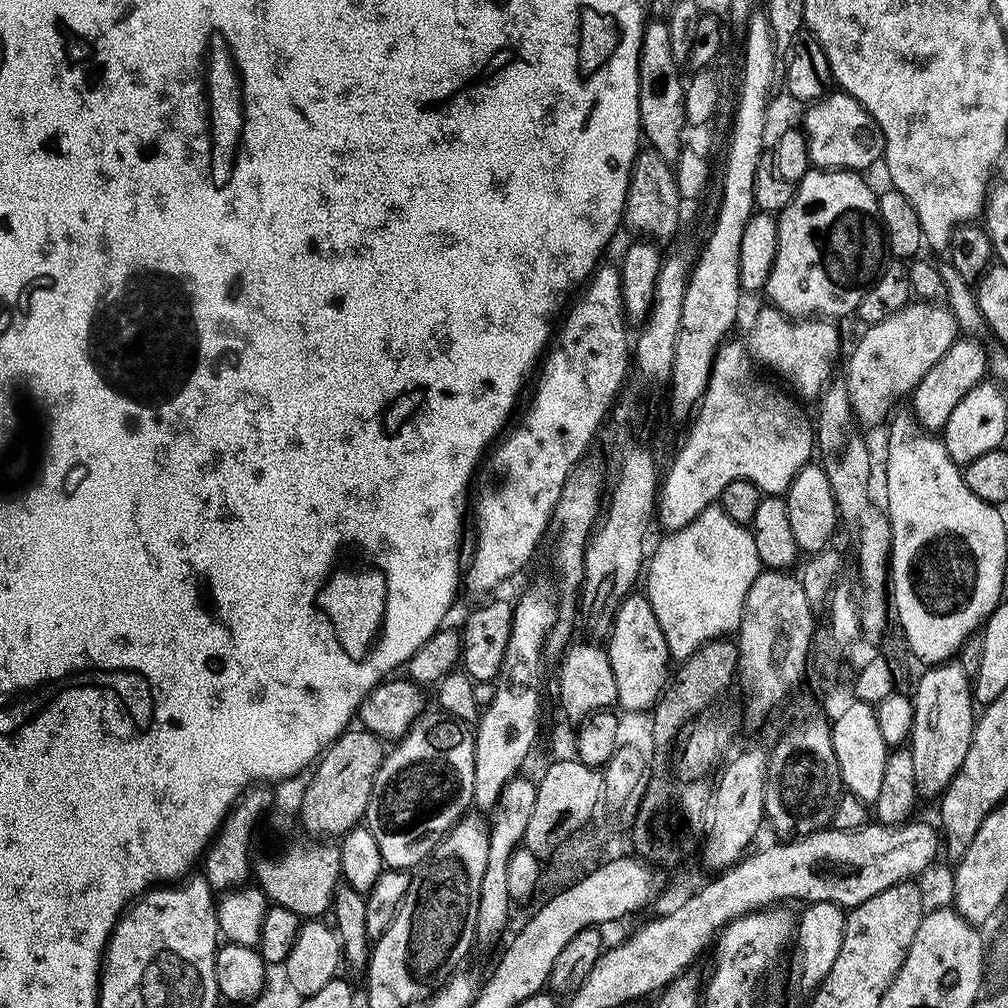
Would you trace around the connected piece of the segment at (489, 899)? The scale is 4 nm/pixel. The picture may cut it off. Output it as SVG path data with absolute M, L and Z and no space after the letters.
M521 774L513 778L502 790L496 807L491 813L492 824L488 828L488 853L486 854L486 874L482 874L482 890L478 898L476 915L476 935L481 941L492 940L508 924L508 907L514 904L510 892L509 869L511 856L524 843L526 825L530 823L530 813L534 810L537 781L527 780Z

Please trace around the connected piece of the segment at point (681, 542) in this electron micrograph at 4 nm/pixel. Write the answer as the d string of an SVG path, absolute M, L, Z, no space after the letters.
M718 506L702 510L686 527L665 536L646 564L646 595L662 626L669 657L682 662L706 642L731 637L739 629L746 594L762 565L752 532Z

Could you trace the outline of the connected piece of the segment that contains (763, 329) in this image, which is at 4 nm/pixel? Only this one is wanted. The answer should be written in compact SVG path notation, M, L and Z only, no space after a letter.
M765 306L752 324L752 333L746 339L746 347L757 365L765 364L770 371L777 372L797 397L816 398L824 392L832 367L840 356L840 332L832 324L835 323L824 318L795 320L774 307Z

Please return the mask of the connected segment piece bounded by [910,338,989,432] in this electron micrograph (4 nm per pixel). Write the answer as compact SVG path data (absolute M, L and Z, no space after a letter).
M958 338L948 348L946 354L938 360L930 371L923 376L922 382L913 389L911 413L917 424L928 432L941 431L954 412L954 407L966 394L981 383L988 372L989 353L974 338Z

